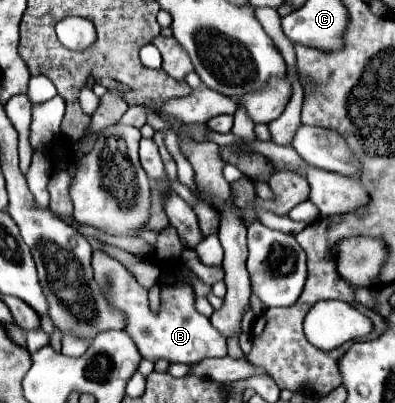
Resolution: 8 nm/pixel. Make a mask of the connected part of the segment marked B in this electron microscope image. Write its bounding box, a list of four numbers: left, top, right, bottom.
[93,252,227,364]

